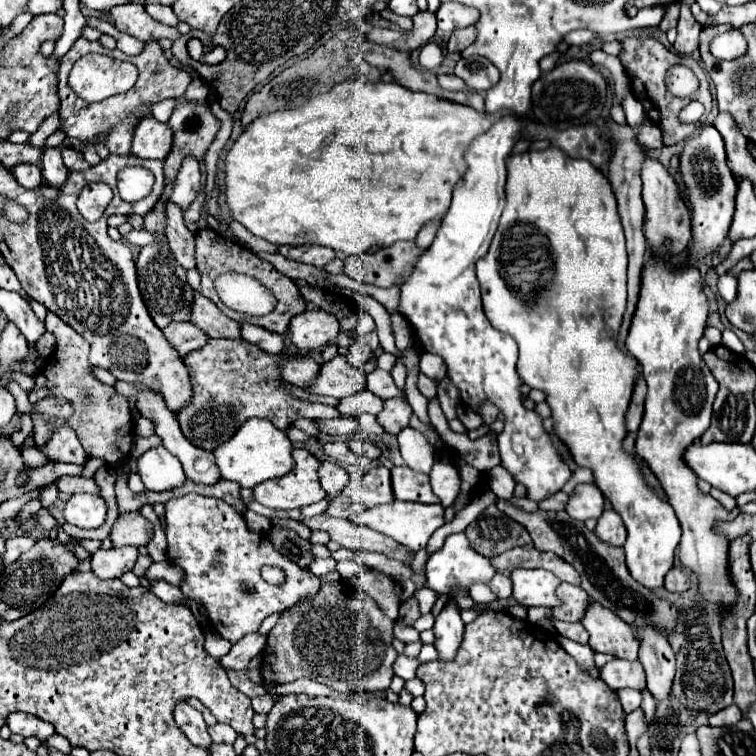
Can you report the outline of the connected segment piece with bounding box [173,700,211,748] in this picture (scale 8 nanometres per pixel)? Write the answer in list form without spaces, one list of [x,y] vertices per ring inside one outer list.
[[[181,700],[181,702],[177,702],[177,706],[173,710],[173,718],[175,718],[177,726],[187,734],[187,738],[195,746],[201,746],[201,748],[211,746],[211,736],[207,732],[207,724],[199,710],[195,710],[185,700]]]

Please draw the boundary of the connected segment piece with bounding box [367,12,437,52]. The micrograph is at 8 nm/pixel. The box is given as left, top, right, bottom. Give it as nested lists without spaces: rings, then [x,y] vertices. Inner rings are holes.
[[[419,12],[415,14],[415,20],[413,20],[413,30],[411,32],[395,32],[395,30],[389,30],[389,28],[373,28],[369,34],[367,34],[367,40],[371,42],[377,42],[377,44],[385,44],[385,46],[391,46],[395,50],[401,50],[401,52],[413,52],[421,46],[425,46],[437,26],[435,26],[435,14],[429,14],[429,12]]]

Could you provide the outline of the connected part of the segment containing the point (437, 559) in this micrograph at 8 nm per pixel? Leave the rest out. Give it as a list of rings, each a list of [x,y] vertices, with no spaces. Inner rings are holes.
[[[461,532],[461,534],[453,534],[453,536],[449,536],[449,538],[445,540],[445,546],[429,558],[425,572],[427,572],[427,588],[431,588],[437,596],[449,598],[447,602],[455,602],[455,600],[453,600],[453,592],[455,592],[457,588],[461,588],[463,592],[469,594],[469,588],[471,588],[473,584],[477,584],[477,582],[489,584],[491,578],[495,576],[495,570],[489,566],[489,560],[487,560],[485,556],[477,554],[477,552],[469,546],[469,542],[467,542],[467,538],[465,538],[463,532]]]

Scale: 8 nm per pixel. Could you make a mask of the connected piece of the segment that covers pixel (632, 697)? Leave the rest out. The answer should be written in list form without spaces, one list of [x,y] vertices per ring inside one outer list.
[[[625,688],[625,690],[619,690],[617,694],[619,694],[619,700],[621,700],[621,704],[623,704],[623,710],[625,710],[627,714],[629,714],[629,712],[633,712],[633,710],[637,710],[637,708],[641,706],[641,700],[643,700],[643,696],[641,696],[641,692],[639,692],[639,690]]]

